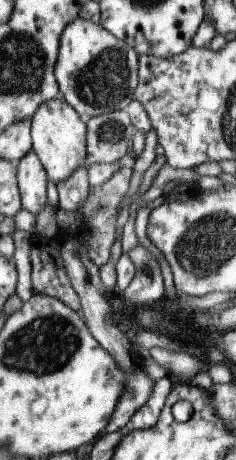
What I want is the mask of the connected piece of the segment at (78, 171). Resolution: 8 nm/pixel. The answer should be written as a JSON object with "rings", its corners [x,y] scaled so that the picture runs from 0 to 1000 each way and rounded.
{"rings":[[[352,354],[343,363],[318,365],[275,393],[237,398],[246,452],[309,461],[352,441],[377,404],[373,372],[360,363],[369,359]]]}

